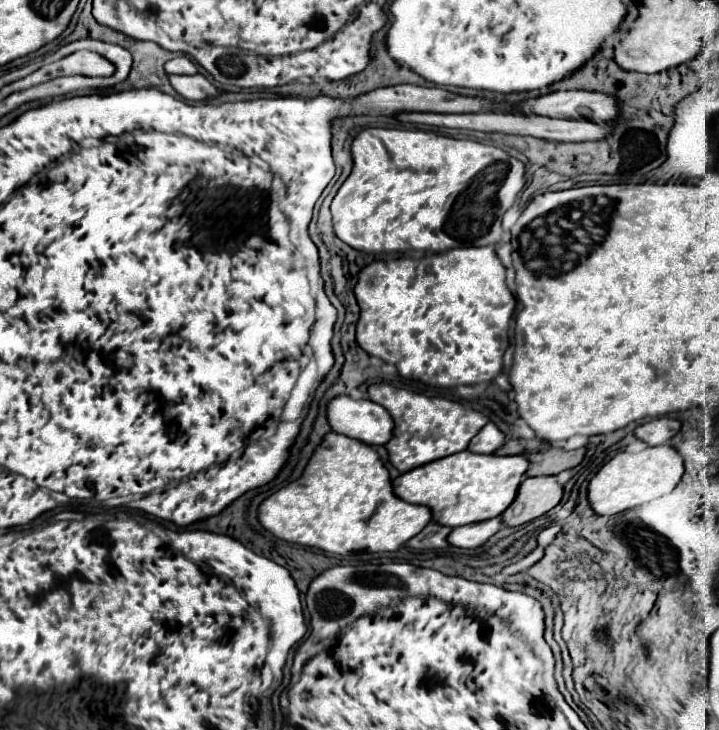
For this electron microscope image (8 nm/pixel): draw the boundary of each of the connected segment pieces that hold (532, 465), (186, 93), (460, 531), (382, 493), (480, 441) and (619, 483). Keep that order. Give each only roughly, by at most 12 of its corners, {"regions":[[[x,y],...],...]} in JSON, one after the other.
{"regions":[[[544,449],[526,455],[526,475],[558,475],[586,449]],[[200,73],[172,75],[170,83],[190,101],[208,101],[220,91]],[[500,519],[452,529],[448,541],[476,549],[500,527]],[[324,435],[260,503],[274,537],[398,551],[432,521],[370,445]],[[486,423],[468,443],[472,453],[494,453],[506,441],[494,423]],[[670,445],[618,453],[588,483],[596,515],[670,493],[684,461]]]}

